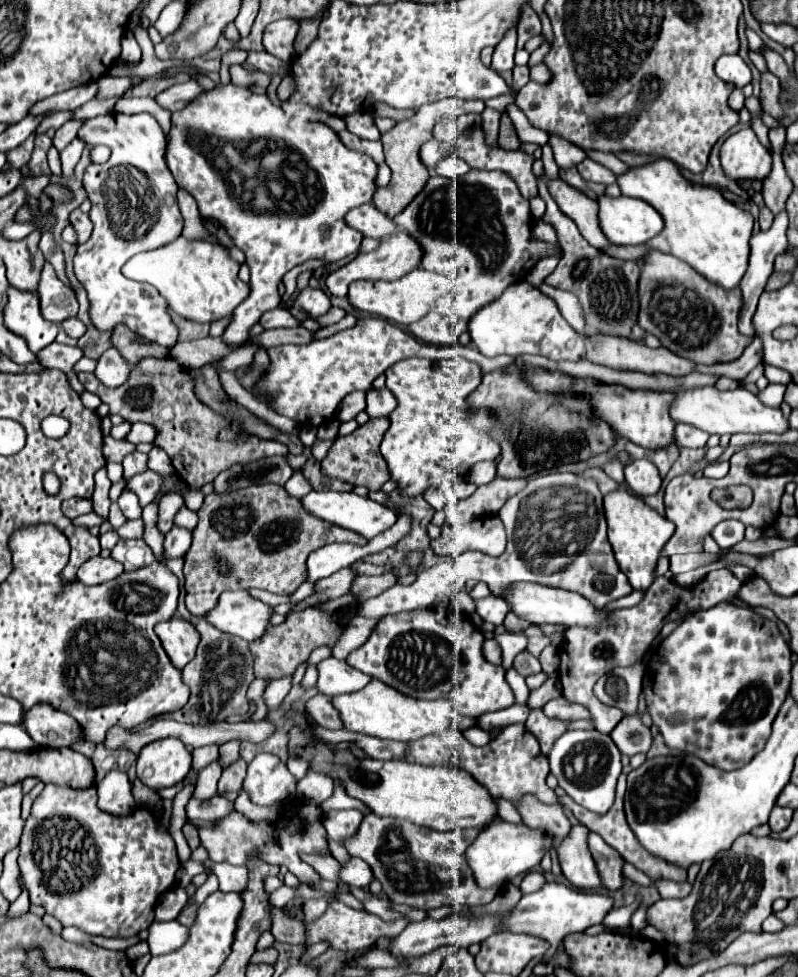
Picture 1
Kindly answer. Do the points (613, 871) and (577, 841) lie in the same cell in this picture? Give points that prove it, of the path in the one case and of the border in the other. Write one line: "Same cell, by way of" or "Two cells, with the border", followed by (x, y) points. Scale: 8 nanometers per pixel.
Two cells, with the border (590, 832), (587, 839), (588, 848), (597, 864), (597, 869), (602, 877), (606, 891)

